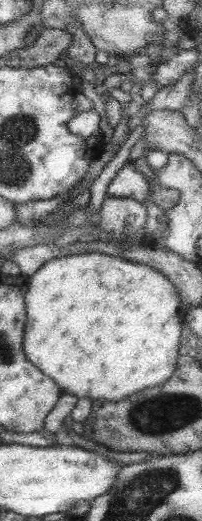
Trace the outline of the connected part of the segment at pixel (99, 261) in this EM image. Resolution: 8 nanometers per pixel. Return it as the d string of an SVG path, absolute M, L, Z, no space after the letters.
M90 252L82 254L73 254L55 258L47 262L33 277L29 278L27 292L28 320L24 334L24 351L27 357L36 364L47 376L50 376L63 389L66 394L74 394L80 399L90 398L94 402L96 398L104 400L124 400L140 390L146 390L150 386L160 386L168 383L170 378L177 372L179 358L181 357L180 345L184 332L184 309L182 299L178 295L178 289L172 284L164 273L156 271L145 264L129 261L123 257L110 256L102 252Z

